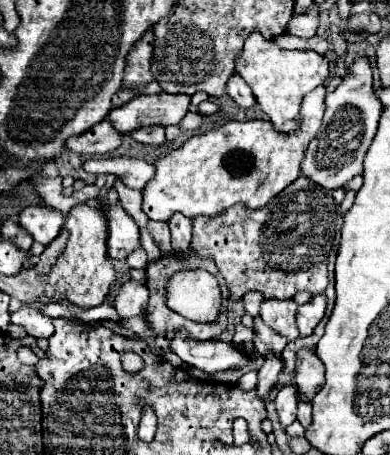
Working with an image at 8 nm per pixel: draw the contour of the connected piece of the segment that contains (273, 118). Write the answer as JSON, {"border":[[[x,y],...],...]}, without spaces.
{"border":[[[253,31],[243,47],[241,57],[235,61],[235,71],[247,81],[251,87],[257,105],[269,117],[275,131],[291,133],[297,131],[300,122],[297,117],[300,113],[301,99],[319,85],[329,81],[329,63],[323,55],[315,51],[285,51],[279,49],[273,41],[261,37],[261,33]]]}

